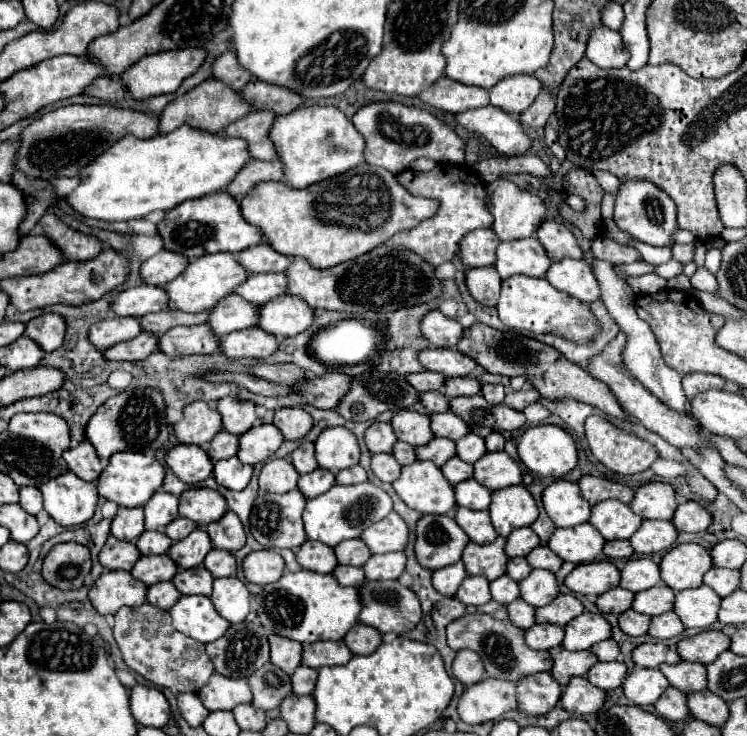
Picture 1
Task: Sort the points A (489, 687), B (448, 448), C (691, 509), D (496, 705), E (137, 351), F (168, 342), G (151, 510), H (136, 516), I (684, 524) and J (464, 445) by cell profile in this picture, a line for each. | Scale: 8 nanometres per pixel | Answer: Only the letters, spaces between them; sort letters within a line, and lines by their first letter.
A D
B
C I
E
F
G
H
J

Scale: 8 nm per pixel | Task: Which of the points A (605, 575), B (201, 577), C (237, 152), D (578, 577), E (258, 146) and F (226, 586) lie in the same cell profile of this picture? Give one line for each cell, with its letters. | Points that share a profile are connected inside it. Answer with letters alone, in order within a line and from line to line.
A D
B
C
E
F

